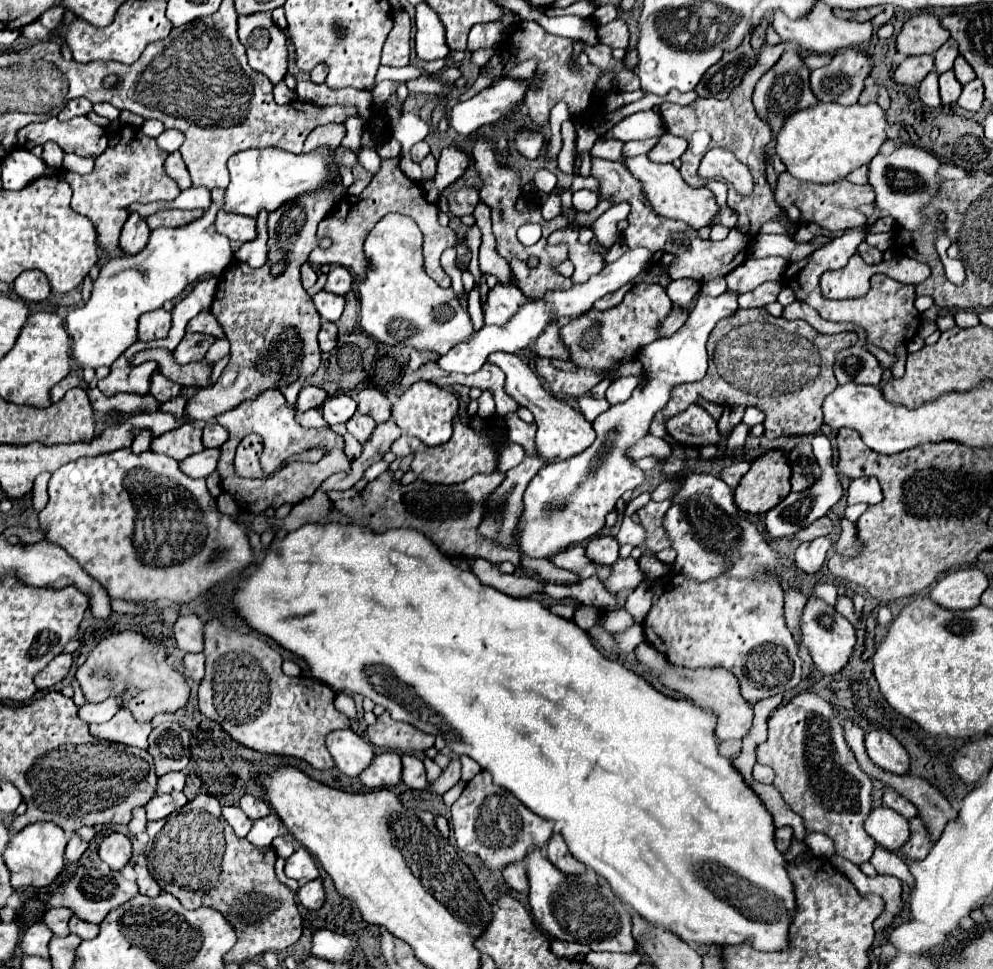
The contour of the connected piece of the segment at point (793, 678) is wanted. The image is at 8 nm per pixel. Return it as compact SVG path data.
M763 571L763 575L757 575L755 579L729 579L729 575L721 575L719 579L709 579L707 583L695 583L695 579L687 579L685 575L667 573L651 583L651 593L653 593L653 607L643 621L645 639L653 647L663 651L673 665L681 665L681 667L689 667L689 669L699 669L699 667L725 667L725 669L729 669L739 679L743 699L751 705L755 705L757 701L761 701L765 697L789 691L801 681L801 659L797 655L797 643L795 643L795 639L785 623L785 617L783 617L783 589L779 585L779 579L775 579L775 575L767 575L767 571Z

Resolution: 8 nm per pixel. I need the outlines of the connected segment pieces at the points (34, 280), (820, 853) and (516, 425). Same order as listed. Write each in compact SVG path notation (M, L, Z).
M23 271L23 275L19 275L13 283L13 289L17 295L21 295L25 301L43 301L51 287L47 277L43 277L41 271Z
M807 833L805 835L805 843L813 851L813 855L817 855L817 857L831 857L831 855L835 855L835 845L833 845L831 839L827 839L827 835Z
M509 413L505 417L507 421L507 437L513 441L513 443L519 443L523 447L523 451L527 451L527 457L531 455L531 451L535 451L535 423L525 423L519 419L517 413Z

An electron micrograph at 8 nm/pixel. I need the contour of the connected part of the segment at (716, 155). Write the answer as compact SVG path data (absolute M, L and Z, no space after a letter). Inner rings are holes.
M721 147L711 149L703 157L699 167L701 167L701 177L703 175L719 175L719 177L731 181L741 195L751 193L753 177L749 173L747 165L743 165L739 159L735 159L735 155L731 151L721 149Z

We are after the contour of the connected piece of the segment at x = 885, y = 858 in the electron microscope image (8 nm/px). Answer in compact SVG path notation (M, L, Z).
M881 847L875 849L873 853L873 859L871 859L873 867L877 869L877 873L883 873L883 875L893 875L897 879L901 879L903 883L907 883L907 887L915 887L915 879L909 875L909 869L907 869L907 863L895 855L895 853L889 853Z

